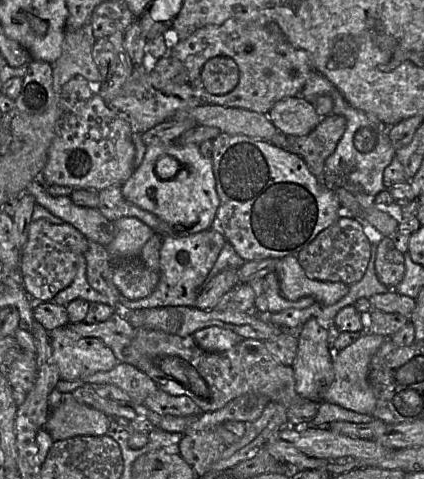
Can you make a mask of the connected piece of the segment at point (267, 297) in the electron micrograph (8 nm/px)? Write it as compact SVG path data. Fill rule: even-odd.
M275 272L267 274L263 279L263 292L256 296L254 301L254 309L260 313L272 314L289 308L305 309L316 302L310 296L295 301L286 299L280 291L279 279Z

